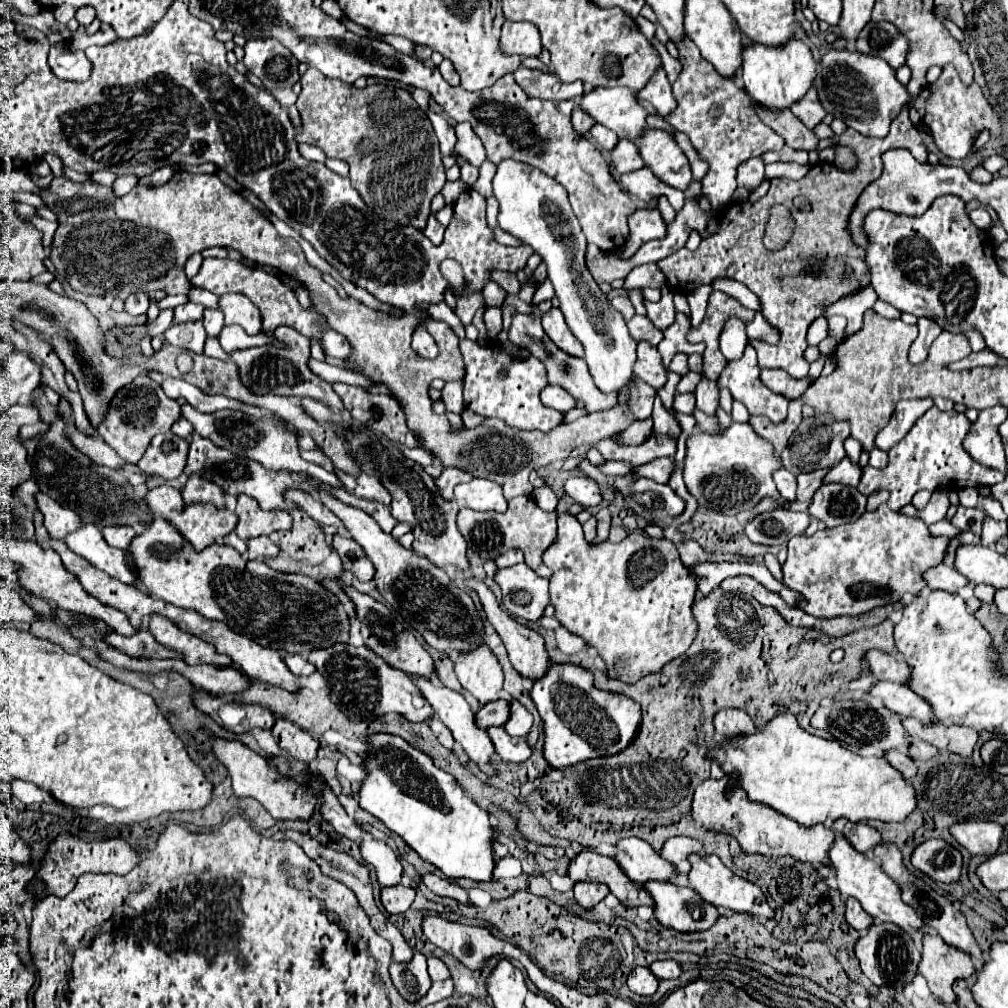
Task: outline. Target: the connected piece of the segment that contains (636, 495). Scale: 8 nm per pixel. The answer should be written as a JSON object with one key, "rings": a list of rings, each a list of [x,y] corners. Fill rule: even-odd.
{"rings":[[[616,477],[614,489],[622,493],[630,509],[646,521],[664,521],[666,517],[678,517],[684,511],[684,501],[668,485],[652,483],[650,479],[628,483],[628,477]]]}

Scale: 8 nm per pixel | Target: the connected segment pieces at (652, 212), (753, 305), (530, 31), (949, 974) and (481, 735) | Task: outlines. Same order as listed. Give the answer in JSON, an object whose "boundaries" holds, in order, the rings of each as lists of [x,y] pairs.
{"boundaries":[[[[638,209],[634,215],[628,217],[628,229],[628,241],[618,252],[622,259],[631,257],[642,243],[650,239],[662,239],[666,235],[666,223],[662,223],[660,213],[656,209]]],[[[716,279],[716,281],[712,283],[712,289],[718,289],[718,291],[722,291],[722,293],[734,297],[736,301],[740,301],[740,303],[742,303],[744,307],[748,307],[748,309],[754,309],[754,311],[760,309],[756,295],[752,295],[752,291],[748,291],[748,289],[746,289],[742,283],[738,283],[738,281],[732,281],[732,279]]],[[[506,21],[502,25],[500,35],[500,51],[504,55],[520,55],[520,57],[536,57],[542,51],[540,33],[534,23],[528,21]]],[[[924,933],[920,955],[918,973],[928,981],[930,991],[944,1003],[954,1003],[952,983],[970,977],[976,971],[970,955],[948,945],[936,933]]],[[[410,675],[412,677],[412,681],[414,681],[414,685],[422,691],[422,695],[424,695],[424,699],[432,705],[432,709],[436,711],[436,715],[438,715],[438,719],[452,731],[452,737],[454,737],[454,741],[456,743],[460,743],[462,747],[464,747],[464,751],[468,753],[468,757],[472,759],[472,761],[476,761],[478,765],[480,765],[480,769],[484,769],[484,773],[488,773],[488,775],[494,775],[494,769],[488,765],[488,759],[490,759],[490,755],[494,755],[494,747],[492,747],[492,741],[488,739],[488,735],[486,735],[486,731],[484,729],[478,729],[476,725],[474,725],[474,713],[470,711],[470,707],[468,707],[468,703],[466,703],[466,699],[458,693],[458,691],[452,691],[452,689],[448,689],[446,685],[442,685],[438,679],[426,679],[426,677],[418,677],[418,675]]]]}

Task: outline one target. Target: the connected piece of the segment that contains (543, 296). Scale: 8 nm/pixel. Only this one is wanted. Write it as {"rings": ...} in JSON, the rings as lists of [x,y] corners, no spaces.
{"rings":[[[548,279],[541,283],[536,289],[536,293],[532,298],[532,303],[535,307],[539,305],[540,302],[544,300],[551,300],[555,296],[552,284]]]}

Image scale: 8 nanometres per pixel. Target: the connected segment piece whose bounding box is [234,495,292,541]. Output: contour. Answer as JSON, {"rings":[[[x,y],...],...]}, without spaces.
{"rings":[[[238,495],[236,515],[238,515],[238,525],[234,531],[244,541],[258,537],[258,535],[268,535],[272,531],[292,527],[290,513],[280,511],[280,509],[262,511],[260,505],[248,495]]]}

